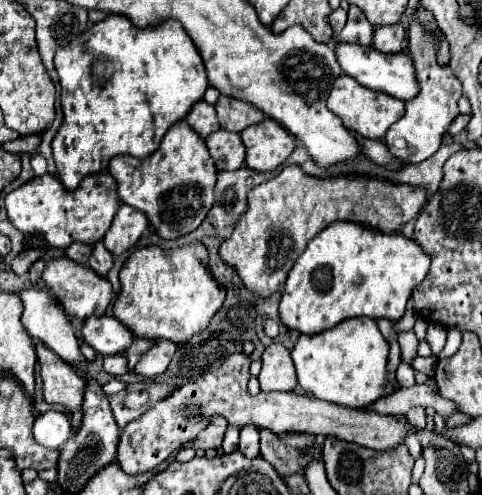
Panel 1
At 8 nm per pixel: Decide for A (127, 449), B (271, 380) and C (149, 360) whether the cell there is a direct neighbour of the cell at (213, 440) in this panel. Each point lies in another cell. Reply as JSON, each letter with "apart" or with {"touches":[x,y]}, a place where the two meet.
{"A":{"touches":[222,417]},"B":"apart","C":"apart"}

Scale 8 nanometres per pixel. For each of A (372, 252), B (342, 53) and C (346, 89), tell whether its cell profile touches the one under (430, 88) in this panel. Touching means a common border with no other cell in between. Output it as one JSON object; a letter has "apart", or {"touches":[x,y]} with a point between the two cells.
{"A":"apart","B":{"touches":[416,76]},"C":{"touches":[395,121]}}

